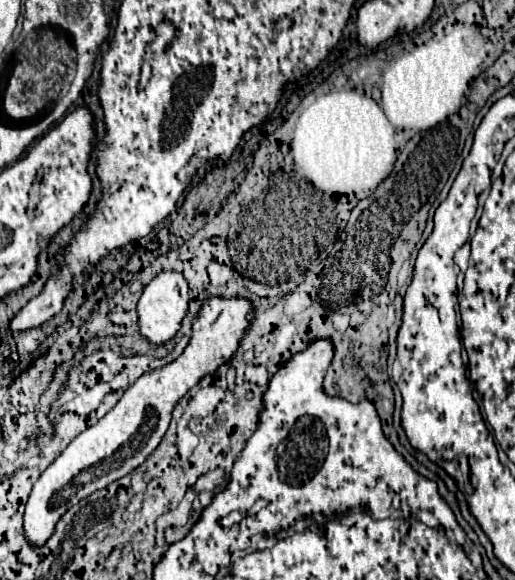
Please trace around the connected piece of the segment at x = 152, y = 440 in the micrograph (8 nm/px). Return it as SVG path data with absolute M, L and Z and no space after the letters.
M210 297L202 303L202 309L198 313L198 317L194 319L194 327L192 327L192 339L188 343L188 347L184 349L184 353L172 361L170 365L144 373L124 395L122 399L116 403L116 407L112 411L108 411L96 425L88 427L84 433L80 433L66 449L64 453L52 463L48 465L48 469L40 475L40 479L34 483L30 497L26 501L26 511L24 511L24 537L28 543L42 547L54 533L54 527L58 523L58 519L78 501L82 501L84 497L88 497L92 491L98 491L102 487L106 487L108 483L124 477L126 473L134 471L138 465L142 465L146 461L146 457L158 447L160 439L164 437L168 423L172 419L172 409L176 407L176 403L184 397L184 393L188 389L192 389L202 377L214 373L222 363L230 363L246 327L248 327L248 319L246 315L252 313L252 305L248 299L224 299L224 297Z

